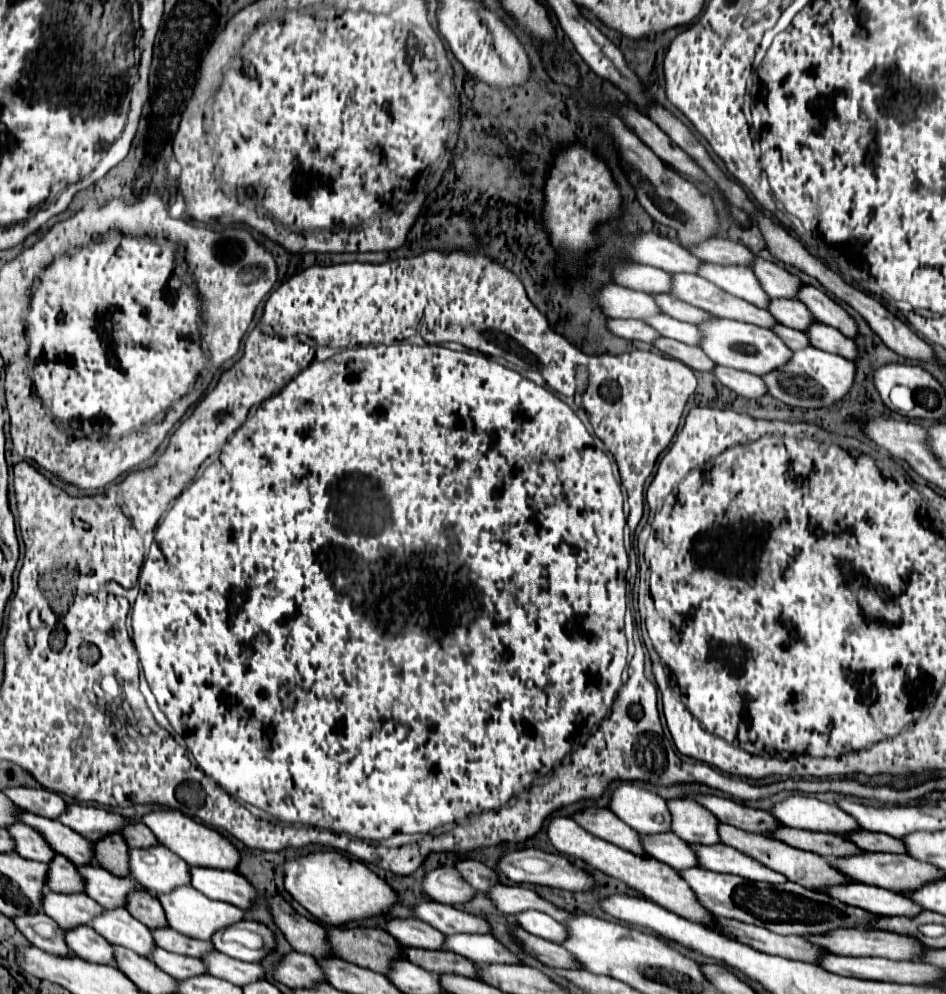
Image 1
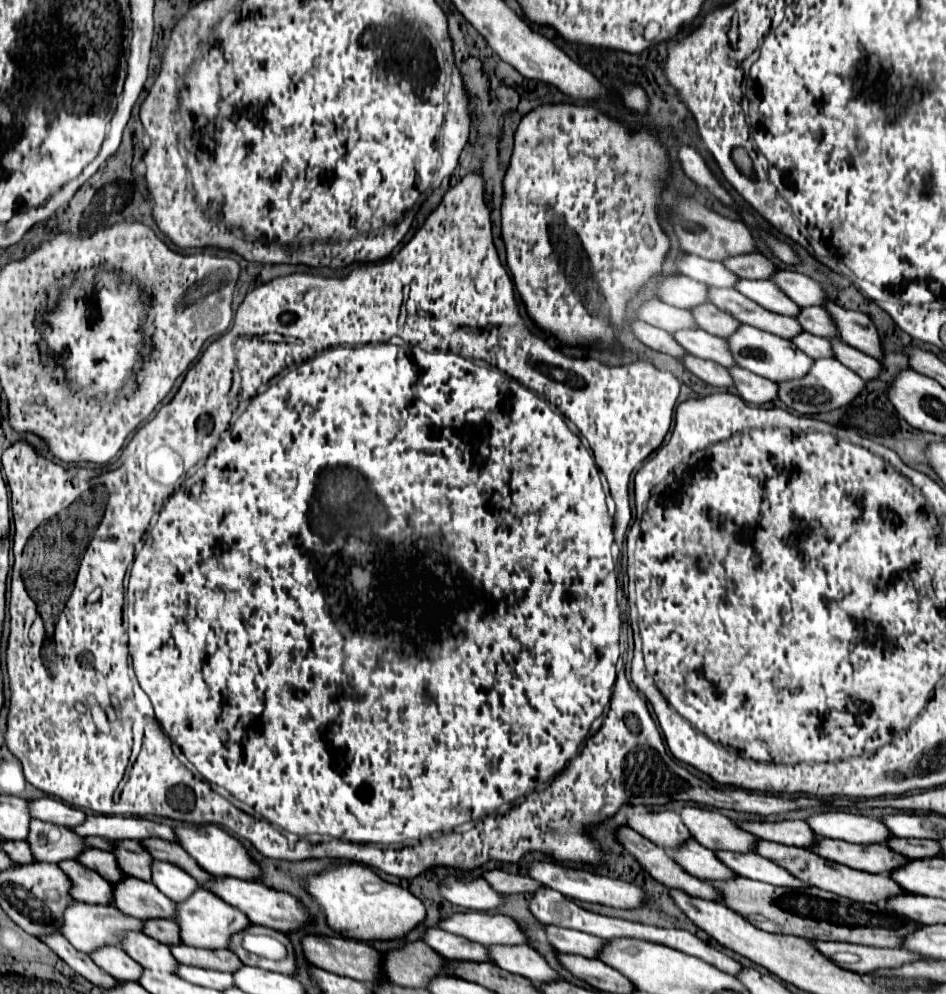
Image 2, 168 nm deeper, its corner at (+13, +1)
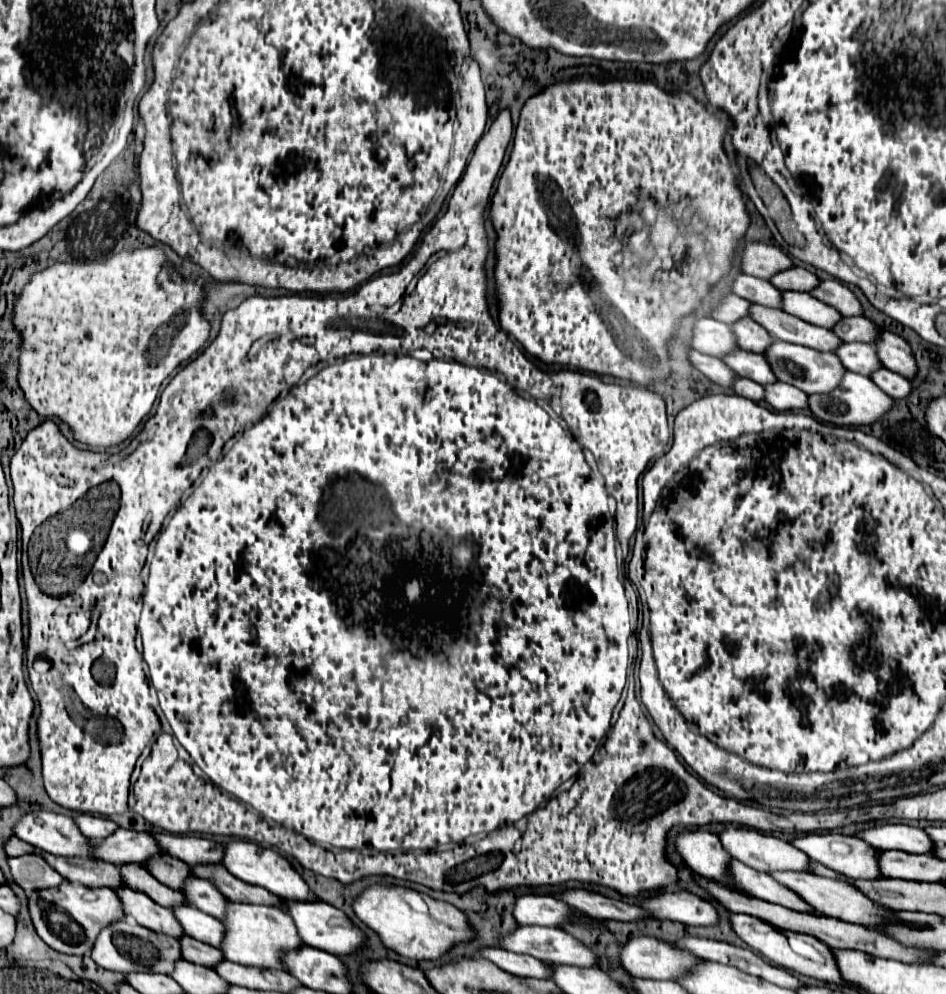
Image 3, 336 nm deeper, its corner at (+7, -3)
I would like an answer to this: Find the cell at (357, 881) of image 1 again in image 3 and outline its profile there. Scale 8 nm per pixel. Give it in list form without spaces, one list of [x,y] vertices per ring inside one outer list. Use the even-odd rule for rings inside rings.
[[[373,884],[365,888],[353,900],[353,912],[379,936],[385,948],[391,948],[405,958],[435,960],[445,954],[455,942],[465,942],[471,938],[471,928],[465,914],[453,904],[433,900],[427,894],[401,886]]]

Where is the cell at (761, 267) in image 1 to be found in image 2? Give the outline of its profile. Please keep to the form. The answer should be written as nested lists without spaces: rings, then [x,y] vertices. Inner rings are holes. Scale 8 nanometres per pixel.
[[[779,270],[779,274],[775,274],[771,278],[773,282],[779,282],[781,290],[791,296],[793,300],[797,300],[799,306],[819,306],[823,302],[829,300],[827,290],[813,278],[799,274],[799,272],[791,272],[791,270]]]

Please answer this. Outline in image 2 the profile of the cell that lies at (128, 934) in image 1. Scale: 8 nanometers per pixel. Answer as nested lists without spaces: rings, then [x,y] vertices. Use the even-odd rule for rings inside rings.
[[[125,932],[121,940],[123,940],[123,950],[143,968],[177,974],[177,960],[165,944],[159,944],[157,940],[141,932]]]

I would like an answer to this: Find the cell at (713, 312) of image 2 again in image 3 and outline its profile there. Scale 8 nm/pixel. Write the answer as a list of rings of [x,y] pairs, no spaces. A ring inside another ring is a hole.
[[[749,316],[745,320],[733,322],[731,328],[733,328],[737,344],[743,350],[751,350],[751,352],[759,352],[761,354],[771,344],[771,336],[765,332],[765,328],[759,326],[757,322],[753,322]]]

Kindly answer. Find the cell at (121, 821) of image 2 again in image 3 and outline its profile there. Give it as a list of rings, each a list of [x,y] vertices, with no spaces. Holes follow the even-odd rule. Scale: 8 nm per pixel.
[[[157,832],[157,834],[153,834],[153,838],[157,840],[157,844],[163,852],[183,860],[189,866],[193,866],[197,862],[221,862],[221,856],[223,856],[221,844],[201,838],[201,836]]]

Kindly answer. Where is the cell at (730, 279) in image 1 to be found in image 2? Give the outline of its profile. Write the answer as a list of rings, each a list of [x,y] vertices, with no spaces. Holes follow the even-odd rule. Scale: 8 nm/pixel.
[[[739,280],[737,290],[771,312],[793,318],[801,314],[801,306],[797,306],[787,294],[783,294],[783,290],[773,280]]]

